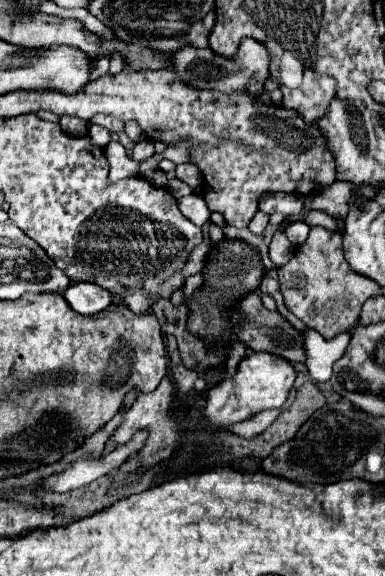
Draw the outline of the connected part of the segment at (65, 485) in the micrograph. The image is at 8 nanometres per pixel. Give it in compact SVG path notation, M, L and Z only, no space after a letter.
M137 432L129 444L115 448L113 452L109 452L107 456L103 456L99 460L93 460L91 456L87 456L87 458L75 462L73 468L65 470L63 474L51 476L45 482L45 488L53 488L55 492L67 492L71 488L87 486L95 478L101 478L101 476L107 476L107 474L115 472L121 462L125 462L127 458L135 456L135 452L145 442L145 436L147 436L147 432Z

